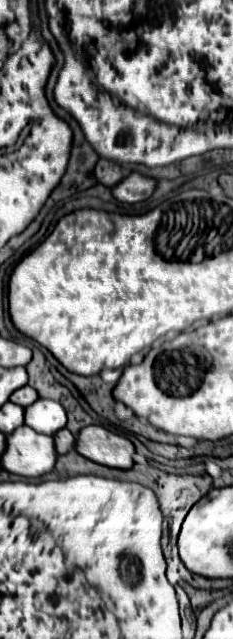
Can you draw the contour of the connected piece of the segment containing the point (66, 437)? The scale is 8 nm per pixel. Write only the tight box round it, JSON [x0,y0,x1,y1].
[55,429,75,453]

